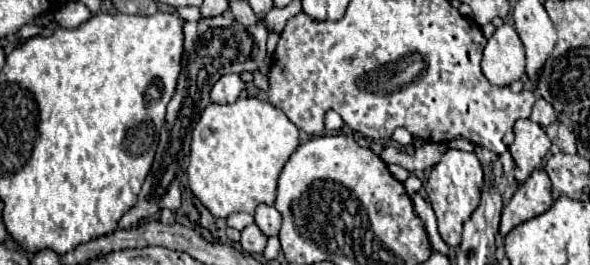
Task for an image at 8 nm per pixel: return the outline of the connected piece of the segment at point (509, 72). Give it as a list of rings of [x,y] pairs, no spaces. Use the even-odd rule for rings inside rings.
[[[512,24],[500,26],[484,46],[482,74],[494,86],[508,86],[526,72],[524,46]]]

